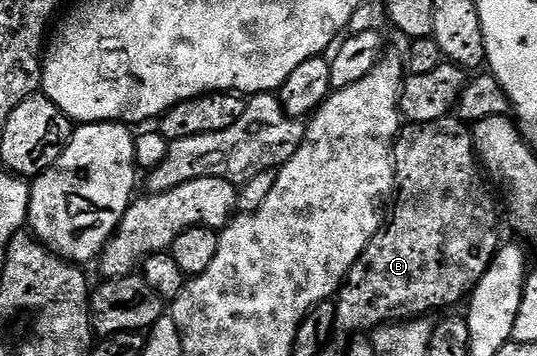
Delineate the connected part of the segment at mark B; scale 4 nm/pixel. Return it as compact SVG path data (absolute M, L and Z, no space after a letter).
M449 117L438 121L430 121L429 123L413 123L405 126L400 134L396 136L394 158L396 160L396 185L394 198L390 203L390 210L387 212L380 232L368 242L362 257L358 257L355 265L348 270L348 277L344 280L338 292L338 298L335 300L336 325L341 332L344 330L356 331L352 333L368 333L389 323L431 316L431 311L436 311L439 307L446 306L447 303L456 303L460 298L463 300L465 296L475 289L477 281L484 276L486 269L502 246L502 240L500 240L500 215L496 212L497 196L495 194L492 196L488 192L489 184L486 182L485 176L482 174L481 164L478 162L476 144L472 141L472 132L459 119Z

